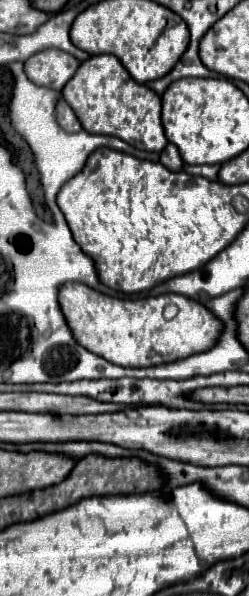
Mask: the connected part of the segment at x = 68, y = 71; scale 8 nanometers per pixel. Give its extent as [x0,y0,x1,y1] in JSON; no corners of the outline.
[24,48,80,90]

